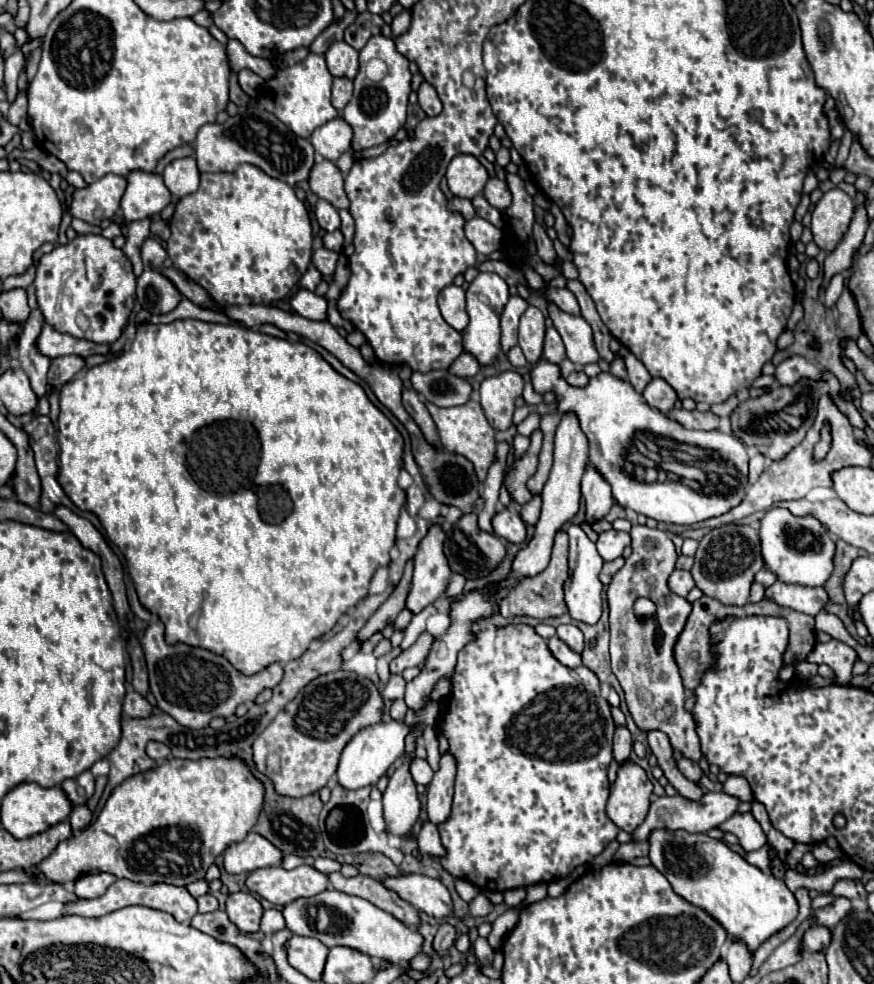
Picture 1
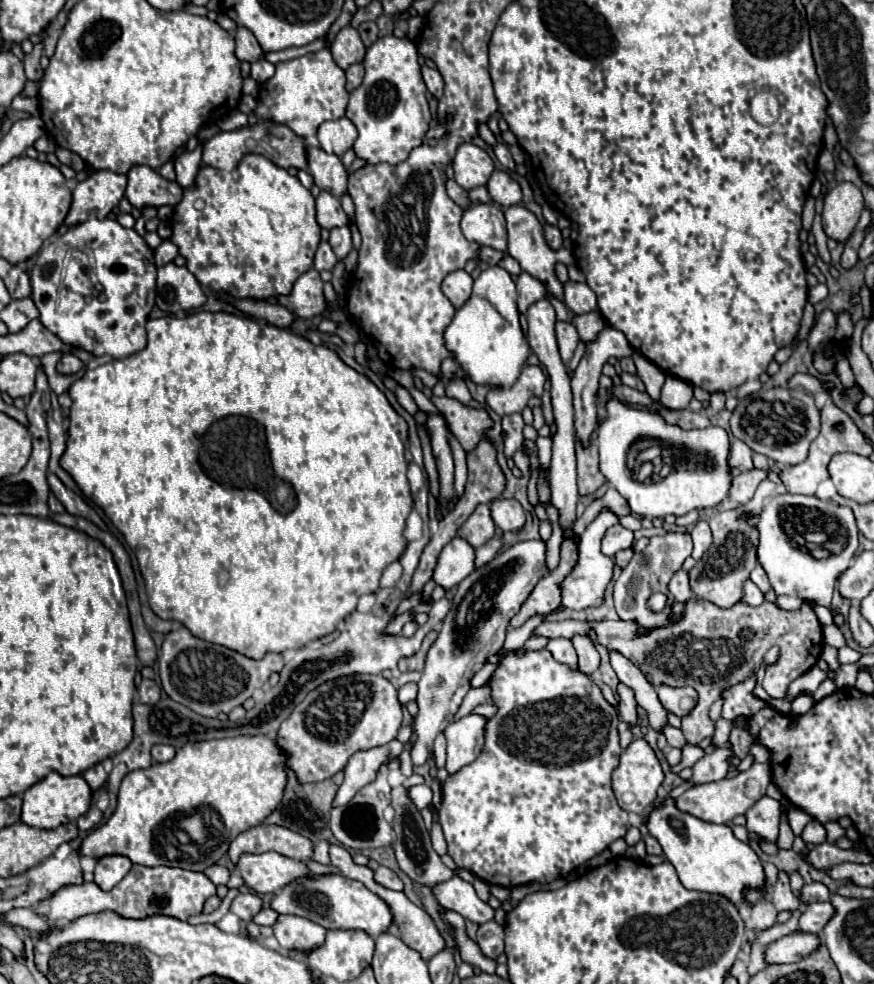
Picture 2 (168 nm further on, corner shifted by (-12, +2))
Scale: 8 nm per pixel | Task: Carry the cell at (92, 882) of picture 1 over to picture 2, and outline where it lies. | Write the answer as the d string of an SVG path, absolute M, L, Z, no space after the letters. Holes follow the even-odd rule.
M104 856L96 864L94 882L102 890L110 890L128 874L130 868L132 868L130 858L124 858L124 856Z

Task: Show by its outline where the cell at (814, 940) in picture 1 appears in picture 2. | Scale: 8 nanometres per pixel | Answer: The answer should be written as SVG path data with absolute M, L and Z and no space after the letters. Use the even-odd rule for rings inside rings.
M794 932L768 944L764 952L764 960L766 964L792 964L792 962L802 960L806 954L814 952L818 944L820 940L814 934Z

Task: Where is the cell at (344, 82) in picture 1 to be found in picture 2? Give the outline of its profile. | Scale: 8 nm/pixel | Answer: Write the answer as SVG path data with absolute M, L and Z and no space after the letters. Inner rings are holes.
M360 62L352 64L348 70L346 70L346 78L348 78L348 84L346 84L346 90L352 92L356 86L360 86L362 78L364 78L364 66Z

